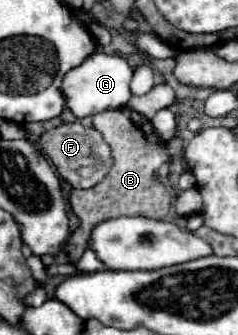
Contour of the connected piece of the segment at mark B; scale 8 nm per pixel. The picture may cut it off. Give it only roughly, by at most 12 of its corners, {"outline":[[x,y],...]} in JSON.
{"outline":[[118,107],[94,115],[114,163],[94,187],[70,191],[80,227],[64,253],[76,263],[98,221],[164,219],[170,161],[150,119]]}

